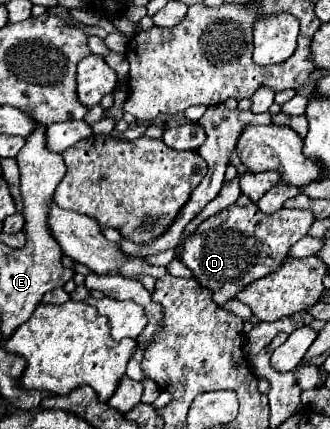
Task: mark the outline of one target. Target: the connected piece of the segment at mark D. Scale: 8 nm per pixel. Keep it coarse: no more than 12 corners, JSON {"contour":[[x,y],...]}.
{"contour":[[230,205],[182,263],[224,307],[306,235],[302,209]]}

